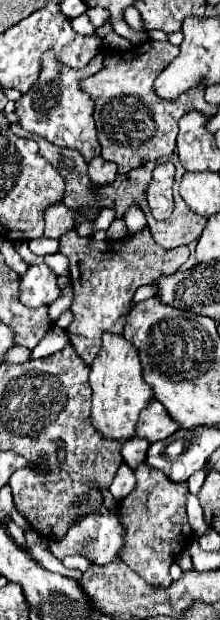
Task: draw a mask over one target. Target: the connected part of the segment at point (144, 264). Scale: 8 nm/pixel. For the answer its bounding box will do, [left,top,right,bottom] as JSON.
[59,228,190,364]

